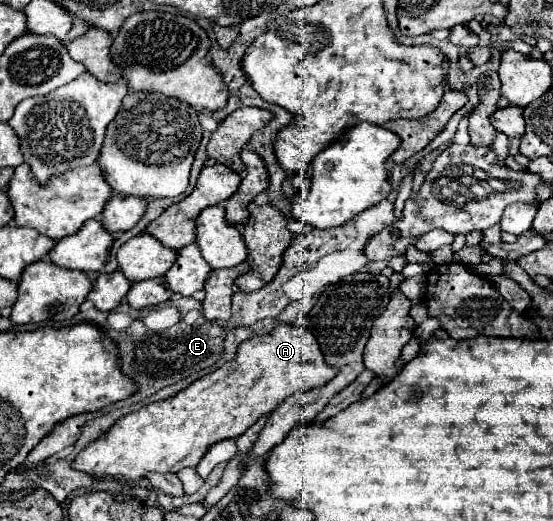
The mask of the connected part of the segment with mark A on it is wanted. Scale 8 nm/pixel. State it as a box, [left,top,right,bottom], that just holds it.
[73,323,335,481]

